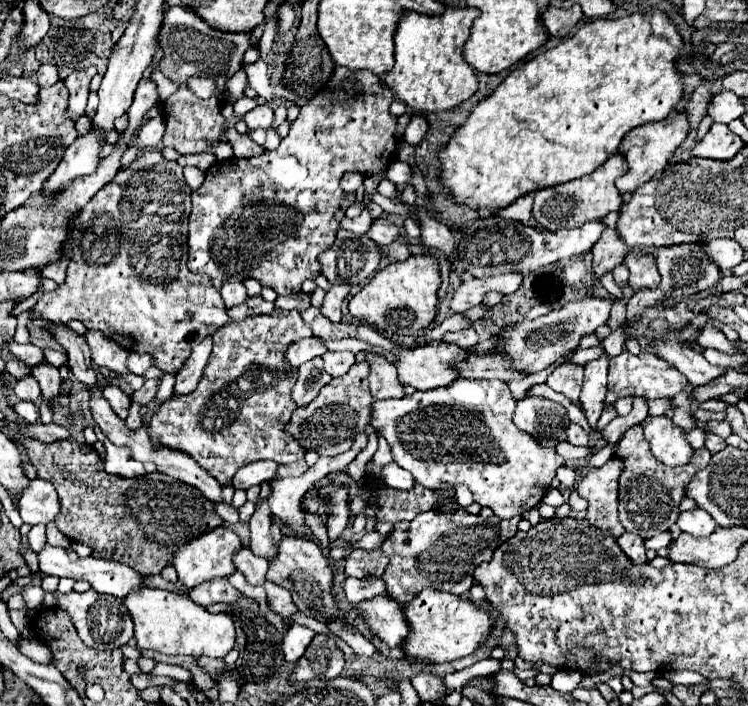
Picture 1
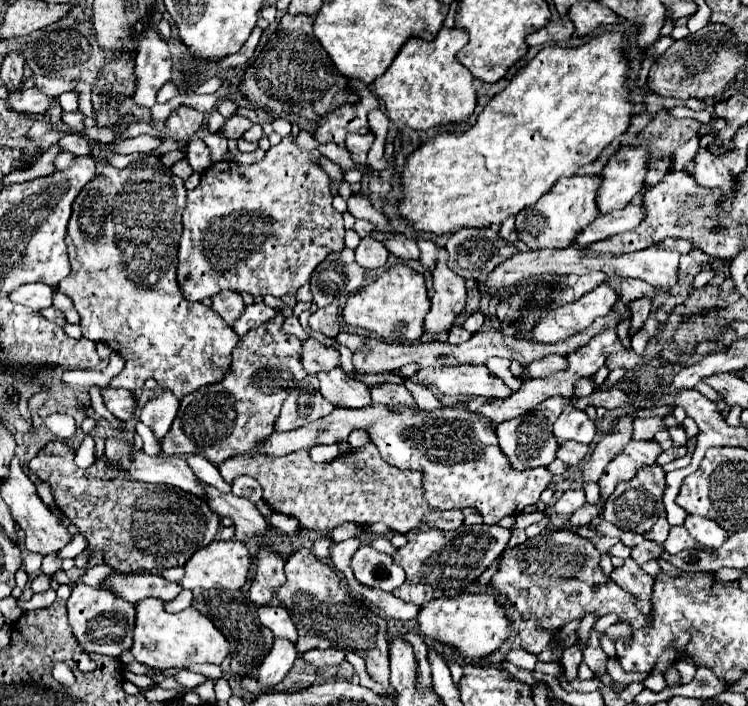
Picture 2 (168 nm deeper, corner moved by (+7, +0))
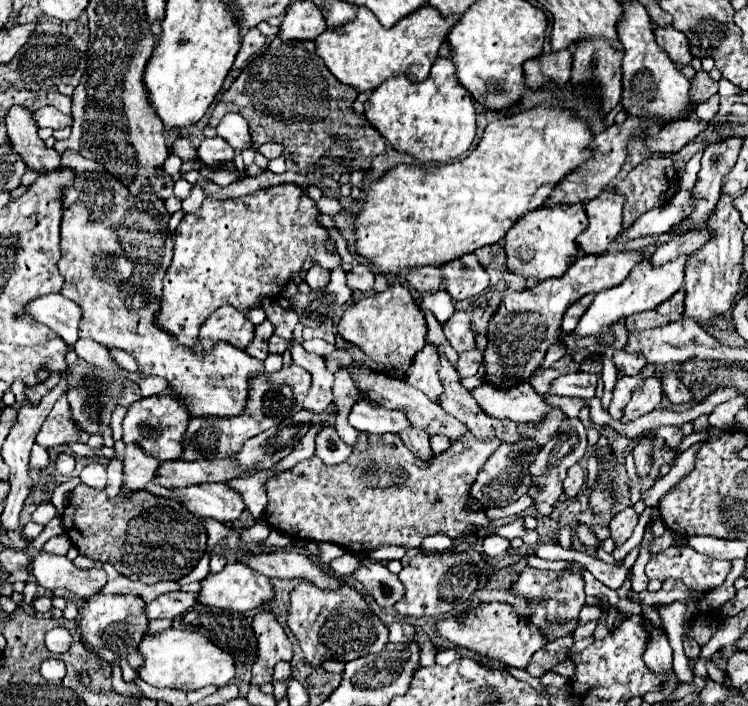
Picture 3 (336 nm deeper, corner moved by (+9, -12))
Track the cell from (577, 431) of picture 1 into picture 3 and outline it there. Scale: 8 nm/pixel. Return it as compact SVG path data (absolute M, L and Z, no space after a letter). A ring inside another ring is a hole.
M575 464L575 466L567 472L567 478L565 478L565 482L563 482L563 494L565 494L567 498L575 498L575 496L581 492L583 484L585 484L585 470L583 470L579 464Z

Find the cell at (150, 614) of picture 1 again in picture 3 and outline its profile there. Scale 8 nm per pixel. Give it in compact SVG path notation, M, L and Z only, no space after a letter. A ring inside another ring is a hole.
M167 628L157 634L145 634L139 652L143 656L143 664L139 668L139 678L151 686L159 688L181 688L181 690L197 690L203 686L225 686L235 676L233 658L209 642L205 636L193 630L177 630Z

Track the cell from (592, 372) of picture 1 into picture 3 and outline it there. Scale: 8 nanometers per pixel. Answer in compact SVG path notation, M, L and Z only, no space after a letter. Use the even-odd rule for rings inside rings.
M553 436L537 454L535 462L531 464L533 486L529 494L535 498L535 506L539 514L549 516L553 506L559 502L563 494L563 478L567 470L577 464L587 454L587 438L579 440L579 446L571 446L569 452L561 454L557 446L557 436Z

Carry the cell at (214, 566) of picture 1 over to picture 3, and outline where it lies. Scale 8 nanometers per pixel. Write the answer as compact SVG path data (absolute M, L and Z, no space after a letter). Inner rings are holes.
M231 562L225 564L225 568L217 574L209 572L207 578L201 580L201 592L197 594L201 604L207 606L217 606L217 608L227 608L227 610L235 610L235 612L247 612L253 610L257 606L261 606L263 602L273 598L273 586L269 582L267 576L259 574L257 570L241 564L241 562Z

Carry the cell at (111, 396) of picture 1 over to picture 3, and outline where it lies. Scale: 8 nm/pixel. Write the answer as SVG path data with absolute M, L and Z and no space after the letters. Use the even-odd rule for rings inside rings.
M171 394L139 398L129 406L127 416L123 420L123 440L125 444L135 442L143 446L147 454L159 460L177 460L181 456L181 442L189 418L191 414L187 412L187 408L183 410L183 402Z

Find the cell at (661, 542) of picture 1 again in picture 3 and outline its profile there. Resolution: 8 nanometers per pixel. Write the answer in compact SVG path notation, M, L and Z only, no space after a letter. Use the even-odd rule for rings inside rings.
M577 524L575 534L577 534L579 542L581 542L589 552L593 552L593 554L595 554L595 552L597 552L597 548L601 546L601 540L595 536L593 528L591 528L591 526L587 526L587 524Z

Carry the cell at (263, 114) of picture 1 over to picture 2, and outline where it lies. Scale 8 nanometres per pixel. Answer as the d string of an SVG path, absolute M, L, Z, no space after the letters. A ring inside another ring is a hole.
M233 116L233 118L229 118L229 120L225 120L225 124L217 130L217 132L221 132L225 138L235 138L235 140L239 140L247 130L251 128L251 120L247 120L247 118L243 118L243 116Z

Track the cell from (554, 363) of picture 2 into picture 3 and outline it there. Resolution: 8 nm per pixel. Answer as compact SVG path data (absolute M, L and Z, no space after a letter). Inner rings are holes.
M567 372L565 376L559 376L551 384L551 394L559 396L579 396L579 398L595 398L597 388L597 376L589 372Z

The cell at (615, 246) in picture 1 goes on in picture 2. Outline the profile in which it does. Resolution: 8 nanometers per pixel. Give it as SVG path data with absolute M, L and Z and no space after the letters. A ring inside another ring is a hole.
M593 272L593 274L585 274L585 276L579 276L579 280L575 282L573 286L573 292L575 292L575 300L579 300L583 294L591 292L593 288L597 288L607 276L603 276L603 272Z

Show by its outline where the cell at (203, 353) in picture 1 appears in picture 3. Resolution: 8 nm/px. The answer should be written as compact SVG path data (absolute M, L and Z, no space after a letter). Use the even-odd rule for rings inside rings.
M127 444L123 454L123 480L125 488L141 490L149 480L153 480L161 460L147 454L139 444Z

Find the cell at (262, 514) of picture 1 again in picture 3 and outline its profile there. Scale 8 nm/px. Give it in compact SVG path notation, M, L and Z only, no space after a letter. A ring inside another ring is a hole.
M261 610L253 616L253 630L259 642L259 650L257 650L257 662L253 664L251 684L259 686L271 680L273 666L279 660L293 658L293 646L283 626L277 622L275 614L269 610Z

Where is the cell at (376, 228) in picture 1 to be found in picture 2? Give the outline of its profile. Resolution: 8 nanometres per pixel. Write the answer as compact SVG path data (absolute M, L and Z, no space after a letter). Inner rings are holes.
M393 236L393 238L389 238L387 242L385 242L385 246L387 246L387 250L391 252L391 254L395 254L399 260L405 260L405 262L409 262L409 260L419 260L419 248L417 248L417 244L413 242L413 240L407 240L407 238L403 238L403 236Z

